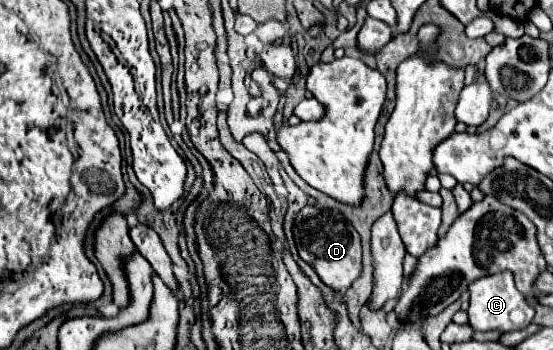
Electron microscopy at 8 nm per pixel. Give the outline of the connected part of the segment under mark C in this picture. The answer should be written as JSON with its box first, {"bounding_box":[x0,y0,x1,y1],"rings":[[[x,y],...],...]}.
{"bounding_box":[468,273,534,331],"rings":[[[498,273],[488,275],[478,281],[474,281],[470,287],[470,307],[468,307],[468,323],[476,331],[514,331],[514,329],[526,329],[532,323],[534,307],[530,301],[518,293],[514,287],[514,277],[510,273]]]}

